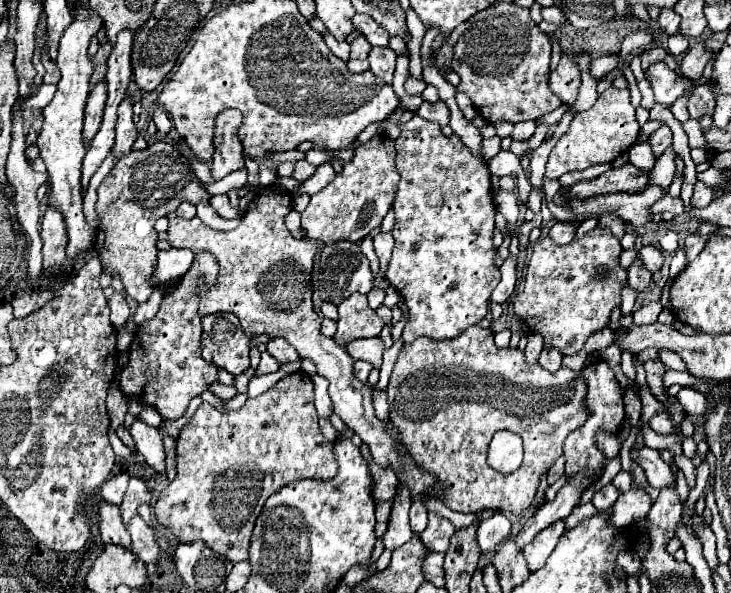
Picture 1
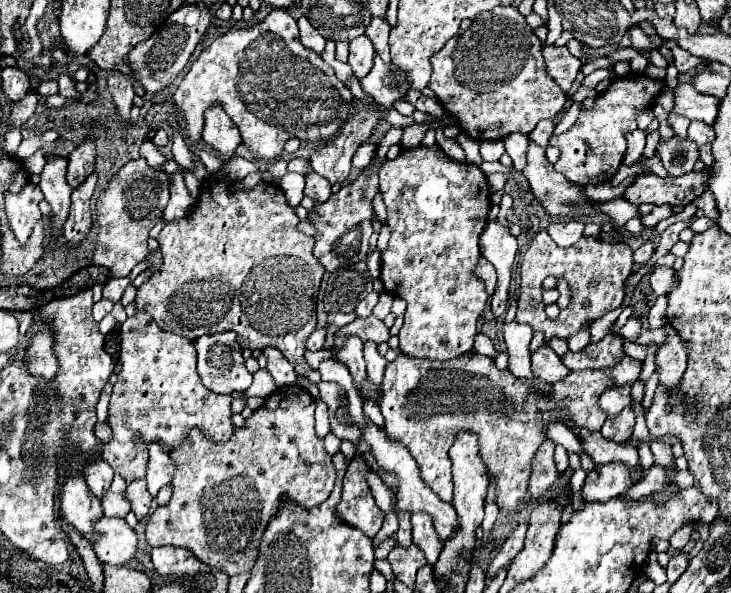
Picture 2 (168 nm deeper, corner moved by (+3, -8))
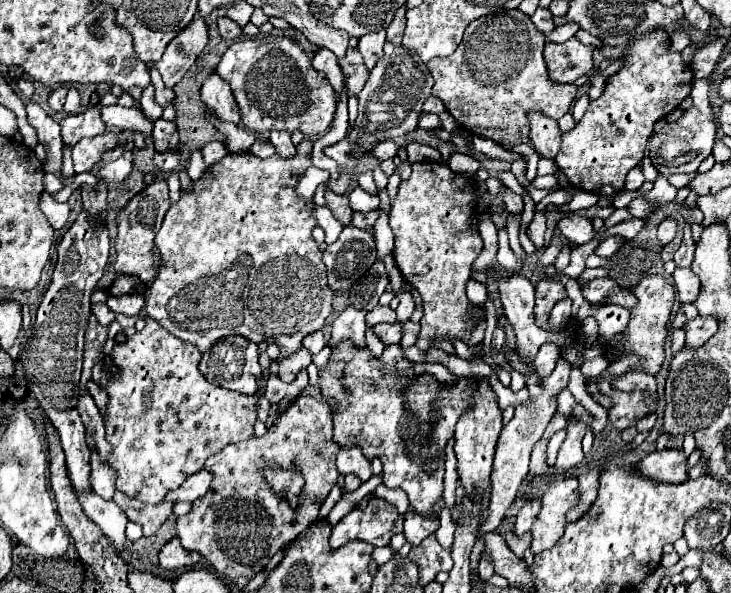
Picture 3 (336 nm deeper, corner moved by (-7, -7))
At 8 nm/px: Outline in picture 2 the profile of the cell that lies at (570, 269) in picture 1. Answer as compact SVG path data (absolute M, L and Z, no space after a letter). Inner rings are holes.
M540 231L534 235L530 241L522 265L520 265L520 297L518 297L518 311L516 311L516 321L518 323L528 323L534 331L542 331L546 335L546 343L556 335L560 339L568 339L574 331L580 331L584 325L596 321L604 313L616 309L622 305L624 299L624 279L632 273L632 249L626 243L616 243L610 245L602 239L592 239L592 237L582 237L576 245L572 247L558 247L546 231ZM548 277L564 277L570 285L572 291L572 301L570 305L560 313L556 321L550 321L544 313L544 303L542 303L542 281Z

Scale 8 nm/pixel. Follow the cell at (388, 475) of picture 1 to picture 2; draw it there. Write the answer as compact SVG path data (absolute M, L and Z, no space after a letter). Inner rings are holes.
M356 455L348 465L348 471L344 477L342 501L336 507L336 515L338 515L338 521L360 529L370 539L374 539L382 527L384 513L376 507L376 501L370 495L370 487L366 483L368 471L370 471L368 465L362 461L360 455Z

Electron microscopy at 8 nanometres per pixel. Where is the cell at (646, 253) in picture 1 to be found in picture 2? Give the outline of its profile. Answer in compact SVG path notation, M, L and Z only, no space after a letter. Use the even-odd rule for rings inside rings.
M658 267L652 273L650 287L656 295L668 295L676 287L676 271L672 267Z

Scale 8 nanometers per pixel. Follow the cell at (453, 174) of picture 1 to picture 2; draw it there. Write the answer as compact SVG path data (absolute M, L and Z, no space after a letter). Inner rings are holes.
M416 147L404 149L394 161L386 161L378 171L378 179L380 193L384 195L388 209L386 223L392 231L388 247L382 251L380 281L390 295L404 297L408 301L404 325L398 335L402 353L430 361L446 361L468 353L474 345L476 321L488 303L484 283L472 275L480 259L478 237L490 211L490 189L486 175L476 165L448 159L436 147Z

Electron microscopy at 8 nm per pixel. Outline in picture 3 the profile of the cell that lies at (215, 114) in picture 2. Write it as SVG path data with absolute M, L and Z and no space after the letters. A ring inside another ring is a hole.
M212 74L202 90L202 100L204 104L214 110L214 114L224 120L224 122L232 122L232 124L240 124L240 110L238 110L238 104L232 96L232 90L228 86L228 82L224 82L222 78L218 78L216 74Z

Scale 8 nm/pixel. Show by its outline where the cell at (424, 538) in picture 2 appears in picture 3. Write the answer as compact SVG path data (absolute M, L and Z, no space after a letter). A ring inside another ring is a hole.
M342 342L338 348L332 350L330 366L320 370L320 386L322 396L336 398L338 410L334 414L334 442L340 446L362 446L362 452L368 460L378 456L384 464L384 484L402 488L408 498L410 506L422 516L436 516L432 512L434 504L442 498L444 492L444 468L436 470L436 474L424 474L420 466L408 462L404 454L404 442L400 442L398 424L404 418L404 398L400 398L400 390L404 382L412 378L412 362L404 358L400 344L388 346L380 358L374 358L368 348L360 350L354 348L350 342ZM342 388L350 388L350 394L344 394Z

